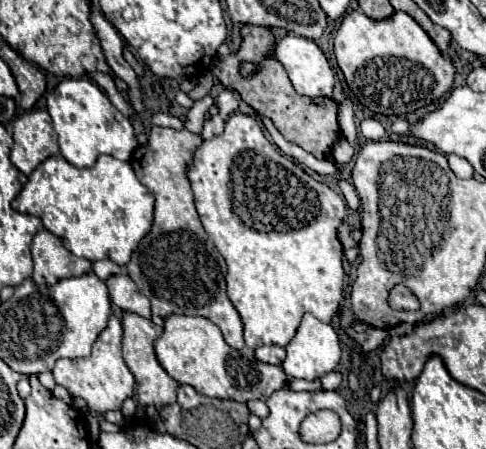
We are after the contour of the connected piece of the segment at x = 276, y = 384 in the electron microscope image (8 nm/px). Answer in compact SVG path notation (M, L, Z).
M167 316L163 332L155 340L155 354L159 364L173 380L177 380L179 384L191 384L197 392L211 398L229 398L237 402L249 402L253 398L267 400L267 396L281 390L289 382L289 376L281 366L255 360L251 348L231 348L223 340L219 326L201 316Z

